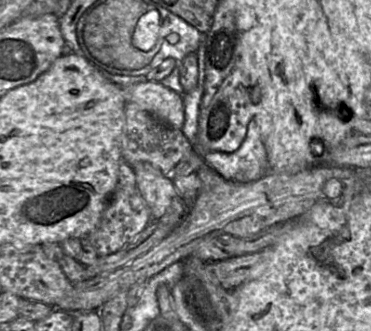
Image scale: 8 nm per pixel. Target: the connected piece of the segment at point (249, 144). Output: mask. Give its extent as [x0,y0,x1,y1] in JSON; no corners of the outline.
[203,119,269,183]

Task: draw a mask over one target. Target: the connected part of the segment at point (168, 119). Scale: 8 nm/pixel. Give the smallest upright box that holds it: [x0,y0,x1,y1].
[110,79,185,130]

